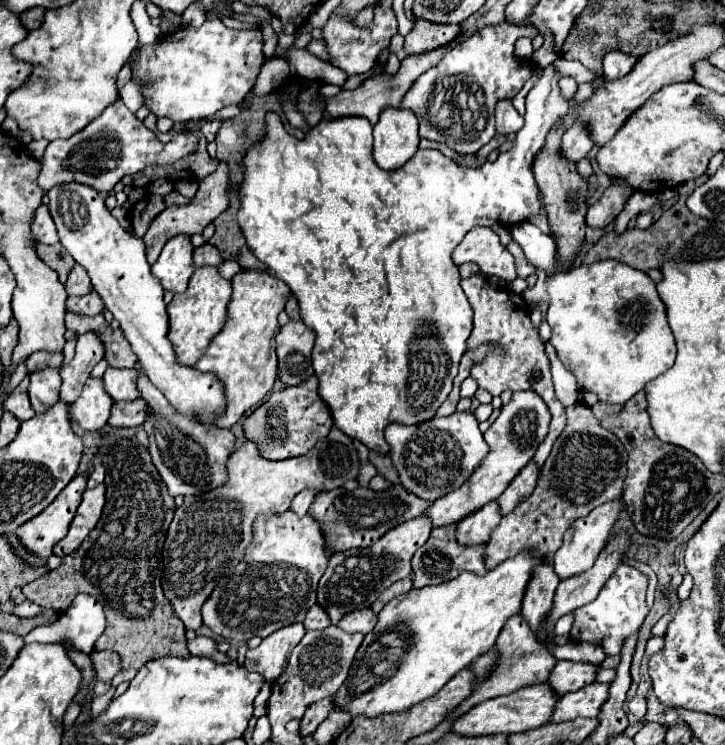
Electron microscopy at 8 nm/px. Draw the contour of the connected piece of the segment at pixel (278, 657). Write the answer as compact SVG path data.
M298 622L296 626L286 626L284 630L278 630L276 634L270 634L268 638L262 640L258 648L246 652L244 666L250 672L264 674L268 682L274 682L286 670L290 652L300 644L304 634L306 630L302 622Z

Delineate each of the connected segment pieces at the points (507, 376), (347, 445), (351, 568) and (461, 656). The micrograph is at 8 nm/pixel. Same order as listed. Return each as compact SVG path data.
M474 274L470 278L464 278L462 290L474 310L474 330L468 338L468 348L476 348L478 344L482 344L486 340L496 340L498 344L502 344L506 348L504 356L490 354L490 356L486 356L484 362L474 364L474 368L470 370L470 376L478 382L480 388L488 390L492 396L500 396L504 390L516 392L516 390L532 388L534 392L538 392L544 398L546 406L552 412L550 432L548 432L546 440L542 442L542 446L538 446L538 450L534 454L534 460L542 466L552 450L554 440L560 436L560 432L566 426L566 414L564 414L562 402L554 394L554 386L552 386L552 378L550 378L550 362L546 358L544 342L540 340L538 330L530 322L528 304L524 302L522 296L514 294L508 288L492 288L484 274Z
M336 426L308 454L288 460L266 460L252 440L236 448L228 460L228 482L200 498L184 498L184 504L176 508L164 542L162 588L184 626L188 630L198 630L202 626L202 604L208 600L208 594L212 594L220 578L244 558L246 548L254 538L252 526L256 516L262 514L270 518L272 514L284 514L296 492L312 486L318 486L318 490L338 488L346 480L358 478L360 468L362 464L352 440Z
M422 514L388 530L376 544L368 548L352 548L344 552L332 552L328 568L318 584L318 604L328 612L332 624L336 624L346 612L368 608L390 584L408 578L412 574L410 560L414 552L428 540L432 520Z
M524 550L504 560L484 576L464 572L454 580L442 582L440 586L424 586L420 590L412 588L408 594L390 600L378 614L374 630L368 632L364 642L360 644L350 674L336 692L336 706L346 712L350 710L352 716L378 716L386 712L406 710L416 702L436 694L436 690L440 690L454 674L458 674L476 656L484 654L484 650L490 650L496 644L496 638L508 622L508 618L520 612L522 598L528 588L528 582L532 580L534 568L544 562L546 558L536 558L532 550Z

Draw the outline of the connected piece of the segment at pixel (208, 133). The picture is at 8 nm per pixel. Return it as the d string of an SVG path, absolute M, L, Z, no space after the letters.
M212 118L212 120L204 122L204 126L200 128L200 132L204 134L204 138L206 138L208 142L212 142L212 140L216 138L216 132L218 132L220 124L222 124L222 120L218 120L218 118Z

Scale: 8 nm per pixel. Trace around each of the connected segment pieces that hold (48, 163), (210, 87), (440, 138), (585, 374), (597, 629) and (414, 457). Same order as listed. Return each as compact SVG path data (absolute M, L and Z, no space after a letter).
M118 100L76 136L50 142L42 156L42 168L36 182L44 192L68 182L86 184L98 192L110 192L122 176L140 172L148 164L172 164L192 150L196 150L196 138L190 132L178 132L172 140L162 142L134 116L134 112L126 108L122 100Z
M206 20L200 28L182 26L170 34L164 34L158 42L150 46L142 46L136 52L136 60L132 62L134 78L140 78L144 106L156 116L168 116L174 122L186 122L194 118L210 118L220 108L228 104L238 104L250 92L264 64L262 52L262 34L260 30L232 30L226 28L220 20Z
M498 24L498 26L486 26L478 30L474 36L466 38L464 42L456 44L450 52L444 54L444 58L436 64L436 68L430 68L424 72L414 86L408 90L404 96L400 108L412 108L420 120L420 136L428 140L442 142L450 146L452 150L460 154L474 154L478 152L484 144L488 144L494 136L494 106L502 98L512 98L516 94L516 86L522 86L530 74L532 74L532 62L526 60L526 66L522 60L514 56L514 42L520 36L536 36L536 28L526 26L518 28L514 24Z
M602 260L594 264L584 264L568 272L556 272L546 276L546 272L536 268L538 280L534 288L528 288L522 296L528 304L548 304L546 322L552 328L550 344L556 348L558 358L576 376L578 388L594 392L600 402L624 404L638 390L642 390L650 380L666 372L676 358L676 340L668 326L664 302L656 290L654 280L624 262Z
M622 564L604 584L604 588L600 590L598 598L582 608L578 608L574 614L574 626L572 626L572 640L576 642L590 642L600 646L608 656L620 654L624 640L634 636L646 614L646 588L648 588L648 576L642 574L638 568L630 566L630 564Z
M454 412L412 426L390 424L386 428L386 442L390 446L388 456L400 474L400 484L408 492L432 502L460 488L488 454L488 444L484 442L472 412Z

